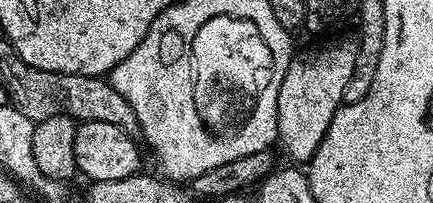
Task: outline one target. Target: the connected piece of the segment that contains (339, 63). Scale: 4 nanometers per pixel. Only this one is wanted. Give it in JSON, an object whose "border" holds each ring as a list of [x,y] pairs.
{"border":[[[353,36],[345,37],[343,39],[337,39],[327,45],[323,45],[321,47],[317,47],[315,49],[309,49],[303,52],[301,55],[296,54],[289,62],[288,69],[286,75],[283,77],[283,84],[279,89],[279,99],[277,100],[277,134],[278,134],[278,142],[280,145],[282,144],[286,153],[293,159],[301,162],[297,163],[307,163],[310,158],[313,157],[314,151],[318,149],[319,143],[323,139],[323,135],[327,131],[327,127],[330,126],[331,119],[334,118],[334,113],[337,109],[339,109],[343,103],[343,93],[346,91],[347,82],[351,79],[351,74],[355,69],[355,60],[358,59],[358,40]]]}

